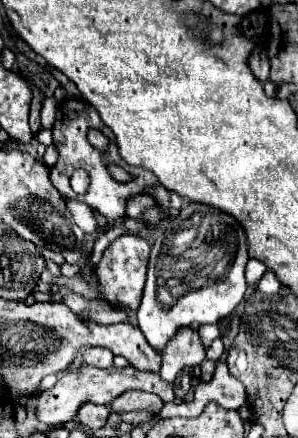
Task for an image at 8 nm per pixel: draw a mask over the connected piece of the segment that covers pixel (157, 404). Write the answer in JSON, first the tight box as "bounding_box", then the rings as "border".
{"bounding_box":[110,390,164,414],"border":[[[130,390],[124,392],[122,396],[118,396],[118,400],[114,400],[110,404],[112,412],[132,412],[132,410],[148,410],[158,414],[162,410],[164,402],[150,392],[138,392],[138,390]]]}

